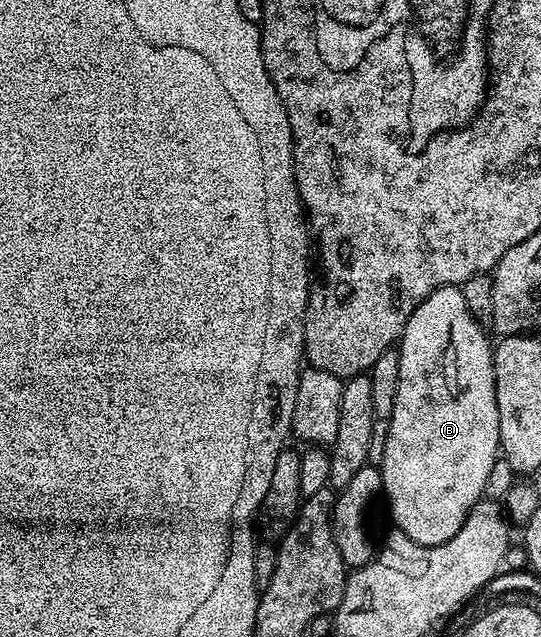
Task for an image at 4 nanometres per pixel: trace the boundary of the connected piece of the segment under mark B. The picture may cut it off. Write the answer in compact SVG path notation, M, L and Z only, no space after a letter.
M448 284L439 290L435 290L418 306L411 314L411 318L405 324L405 329L399 341L399 382L395 390L395 406L391 410L389 419L389 433L385 449L381 452L379 467L381 470L382 495L387 500L389 512L394 522L392 524L417 545L441 545L449 541L462 528L463 522L469 516L470 510L477 501L484 497L487 477L491 474L491 466L499 459L501 443L499 442L499 406L495 398L495 370L493 369L494 345L484 336L482 325L467 310L467 302L463 298L460 287L456 284Z

